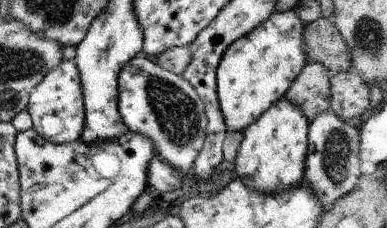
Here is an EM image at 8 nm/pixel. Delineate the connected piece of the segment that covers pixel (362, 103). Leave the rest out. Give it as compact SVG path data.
M348 70L331 76L331 110L346 122L357 123L370 107L366 79Z

